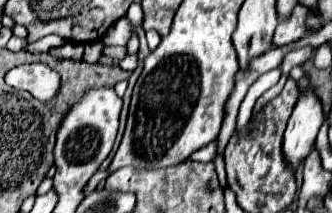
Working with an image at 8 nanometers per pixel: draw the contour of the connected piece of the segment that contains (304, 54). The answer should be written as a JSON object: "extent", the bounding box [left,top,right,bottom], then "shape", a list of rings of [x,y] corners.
{"extent":[280,46,314,72],"shape":[[[310,46],[300,48],[300,50],[292,50],[292,52],[288,52],[288,54],[286,54],[286,58],[284,58],[284,62],[282,62],[280,66],[281,70],[288,72],[288,70],[292,70],[292,68],[300,66],[302,62],[306,62],[306,58],[310,58],[310,54],[312,54],[312,52],[314,52],[314,50],[312,50]]]}

